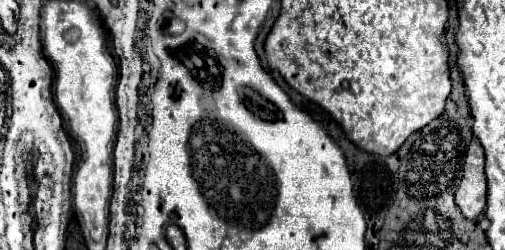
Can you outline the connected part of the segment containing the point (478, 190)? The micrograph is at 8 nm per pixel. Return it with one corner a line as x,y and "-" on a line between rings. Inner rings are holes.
472,141
464,161
464,177
454,193
456,207
466,219
476,219
486,207
486,177
484,177
484,149
480,141

